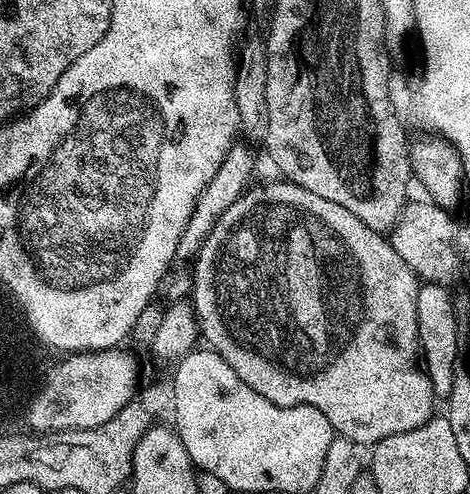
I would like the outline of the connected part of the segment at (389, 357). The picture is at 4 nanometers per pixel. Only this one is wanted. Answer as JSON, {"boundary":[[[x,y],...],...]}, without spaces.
{"boundary":[[[280,180],[260,190],[246,191],[253,198],[253,384],[251,389],[259,392],[271,404],[280,406],[310,406],[319,408],[319,412],[333,425],[340,437],[366,448],[387,440],[387,436],[399,436],[411,432],[434,417],[433,382],[419,361],[419,343],[417,341],[417,291],[419,278],[395,252],[390,239],[384,233],[370,228],[359,220],[347,208],[307,192],[307,188],[297,186],[288,180]]]}

